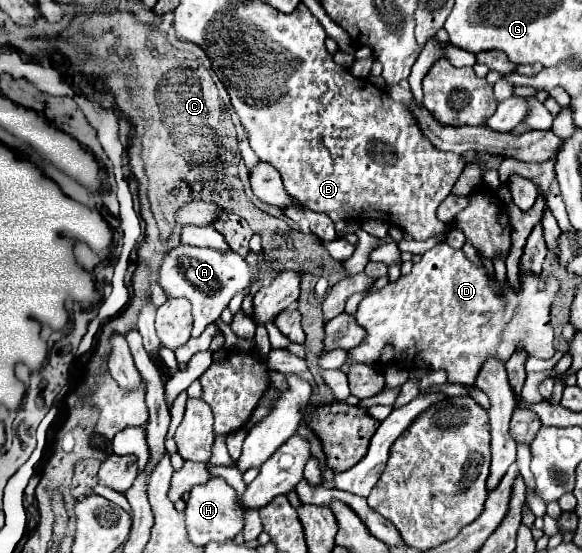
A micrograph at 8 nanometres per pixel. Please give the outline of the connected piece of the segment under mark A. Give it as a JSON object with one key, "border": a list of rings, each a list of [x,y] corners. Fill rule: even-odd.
{"border":[[[179,245],[177,249],[171,249],[167,255],[165,255],[165,261],[163,261],[163,267],[161,267],[161,277],[159,277],[159,285],[171,295],[171,297],[185,297],[191,301],[193,305],[193,337],[201,335],[203,329],[211,323],[211,321],[217,321],[223,313],[223,309],[229,305],[229,301],[235,297],[235,293],[241,293],[245,289],[249,289],[263,273],[265,273],[265,267],[269,267],[269,261],[263,259],[259,261],[255,267],[251,267],[241,255],[229,251],[229,253],[215,253],[215,249],[201,249],[201,247],[191,247],[191,245]]]}

